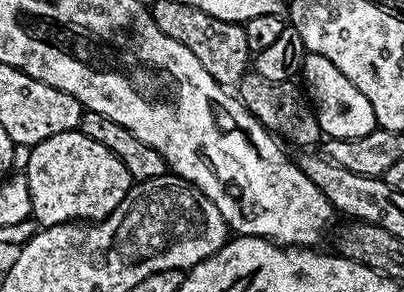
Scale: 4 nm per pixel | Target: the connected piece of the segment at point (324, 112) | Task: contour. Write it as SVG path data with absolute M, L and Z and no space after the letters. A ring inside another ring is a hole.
M308 53L304 58L302 85L316 111L320 124L320 132L328 139L358 139L362 135L370 135L370 131L378 128L374 107L370 107L370 99L326 59L321 53Z

